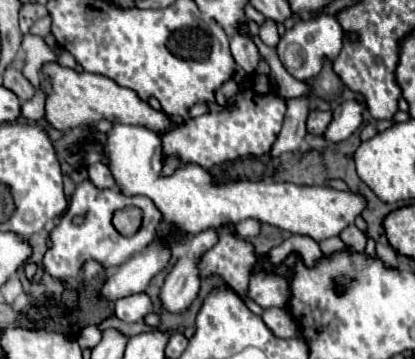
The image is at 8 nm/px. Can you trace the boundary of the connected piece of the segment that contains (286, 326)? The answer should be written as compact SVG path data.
M269 307L269 309L263 311L261 317L263 317L265 325L267 325L277 337L289 339L289 337L295 337L297 331L299 331L299 325L295 323L295 319L291 319L291 315L287 315L287 309Z

